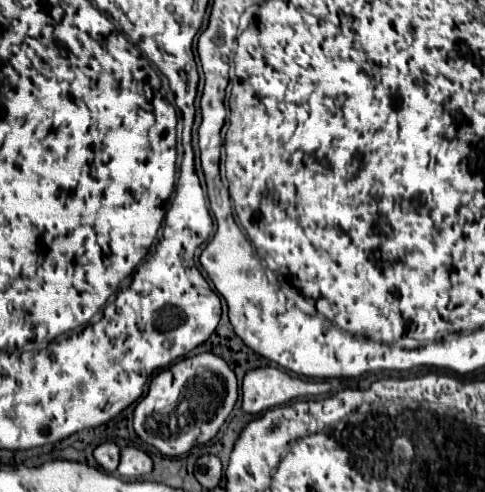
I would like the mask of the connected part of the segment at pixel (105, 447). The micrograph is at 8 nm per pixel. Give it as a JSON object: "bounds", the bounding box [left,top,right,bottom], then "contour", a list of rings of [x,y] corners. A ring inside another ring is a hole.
{"bounds":[94,442,120,474],"contour":[[[104,442],[94,450],[94,460],[104,472],[114,474],[120,462],[120,448],[114,442]]]}

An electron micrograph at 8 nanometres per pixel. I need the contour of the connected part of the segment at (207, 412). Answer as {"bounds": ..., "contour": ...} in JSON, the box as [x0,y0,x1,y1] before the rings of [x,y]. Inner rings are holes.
{"bounds":[134,352,238,458],"contour":[[[202,352],[192,358],[178,360],[170,368],[156,374],[148,386],[148,394],[134,410],[134,432],[160,454],[176,458],[192,446],[214,438],[230,416],[238,398],[238,382],[230,366],[216,354]]]}

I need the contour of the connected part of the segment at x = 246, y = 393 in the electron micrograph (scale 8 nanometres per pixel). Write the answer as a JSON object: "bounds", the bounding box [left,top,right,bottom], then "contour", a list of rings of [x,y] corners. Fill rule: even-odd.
{"bounds":[242,366,330,414],"contour":[[[264,366],[250,370],[242,380],[242,410],[260,414],[300,396],[318,396],[330,390],[328,380],[290,376],[286,370]]]}

